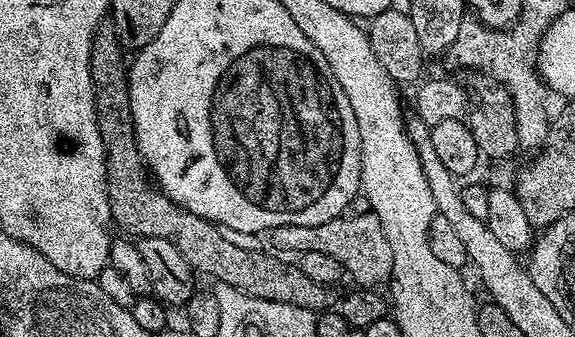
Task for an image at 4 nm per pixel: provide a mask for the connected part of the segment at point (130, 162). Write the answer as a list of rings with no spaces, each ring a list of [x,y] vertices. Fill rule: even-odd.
[[[104,23],[97,27],[93,35],[91,44],[90,69],[91,78],[95,81],[96,88],[96,113],[98,115],[98,133],[101,135],[103,152],[107,155],[107,198],[111,208],[111,220],[116,226],[124,229],[124,234],[132,238],[152,237],[153,239],[166,239],[168,243],[173,243],[196,274],[212,277],[212,282],[222,283],[241,290],[249,297],[265,299],[273,303],[285,303],[293,307],[301,307],[312,311],[327,311],[336,304],[336,290],[329,285],[313,283],[313,279],[308,279],[305,271],[299,269],[298,264],[286,265],[282,256],[274,252],[254,253],[251,249],[246,249],[243,245],[238,245],[220,226],[214,225],[211,221],[201,219],[192,213],[186,213],[184,209],[174,205],[163,193],[162,189],[155,184],[149,176],[148,170],[143,163],[143,156],[139,153],[137,139],[135,138],[135,128],[133,127],[132,109],[129,107],[129,95],[127,87],[127,61],[125,50],[119,43],[119,37],[115,33],[114,24]]]

